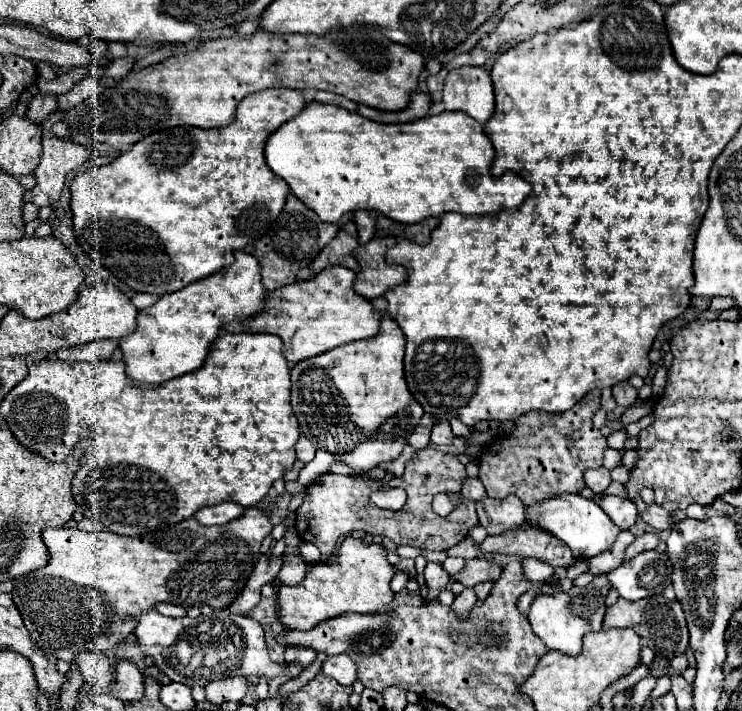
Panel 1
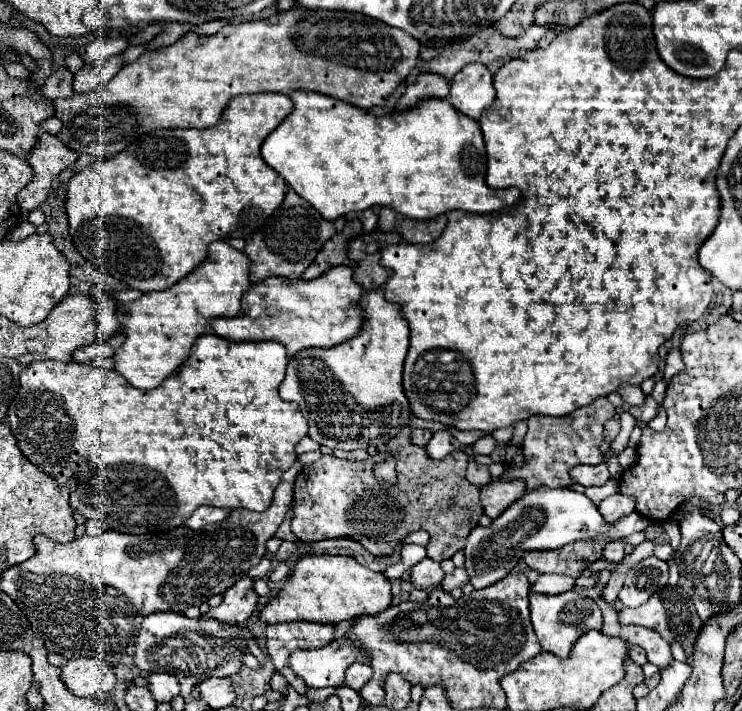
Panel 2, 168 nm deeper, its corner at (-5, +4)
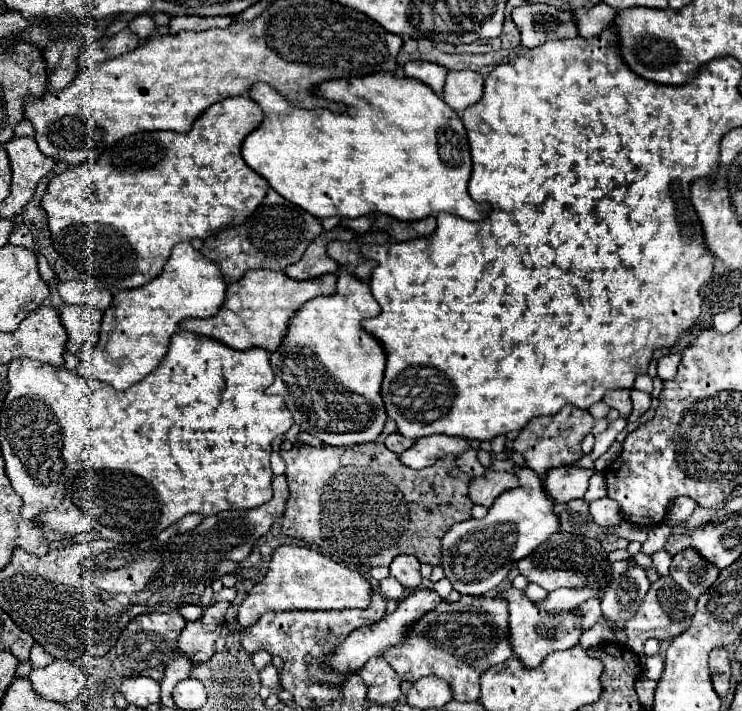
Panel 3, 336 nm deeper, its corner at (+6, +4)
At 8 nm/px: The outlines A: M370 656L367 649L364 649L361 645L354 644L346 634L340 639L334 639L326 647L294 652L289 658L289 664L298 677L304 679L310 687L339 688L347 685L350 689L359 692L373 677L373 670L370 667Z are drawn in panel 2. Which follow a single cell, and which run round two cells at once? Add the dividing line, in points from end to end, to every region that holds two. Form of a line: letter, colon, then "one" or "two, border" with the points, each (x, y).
A: two, border (369, 664), (352, 663), (345, 670), (345, 684)

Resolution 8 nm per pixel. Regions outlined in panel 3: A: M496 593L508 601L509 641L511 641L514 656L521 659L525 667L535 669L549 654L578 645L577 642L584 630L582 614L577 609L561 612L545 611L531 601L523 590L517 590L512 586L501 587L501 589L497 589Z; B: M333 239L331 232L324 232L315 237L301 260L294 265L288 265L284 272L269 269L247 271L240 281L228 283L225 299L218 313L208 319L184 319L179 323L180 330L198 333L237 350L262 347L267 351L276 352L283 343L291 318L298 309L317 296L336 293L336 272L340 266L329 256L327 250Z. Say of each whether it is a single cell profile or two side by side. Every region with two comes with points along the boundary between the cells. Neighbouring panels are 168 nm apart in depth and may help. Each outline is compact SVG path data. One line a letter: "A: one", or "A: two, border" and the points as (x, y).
A: one
B: two, border (283, 272), (296, 280), (312, 278), (327, 272), (335, 274)

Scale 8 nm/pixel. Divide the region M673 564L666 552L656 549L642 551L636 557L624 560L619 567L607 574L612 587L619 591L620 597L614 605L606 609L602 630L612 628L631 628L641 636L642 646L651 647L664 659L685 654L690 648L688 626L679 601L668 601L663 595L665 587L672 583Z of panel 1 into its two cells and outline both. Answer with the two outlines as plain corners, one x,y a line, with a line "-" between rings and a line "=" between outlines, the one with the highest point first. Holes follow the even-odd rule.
656,549
642,551
636,557
624,560
607,574
612,587
620,597
637,601
663,594
672,583
673,564
666,552
=
663,594
637,601
628,601
624,597
619,597
604,613
602,630
612,628
634,629
635,633
641,636
643,647
651,647
656,654
667,660
676,655
685,654
690,648
690,637
683,607
679,601
668,601

